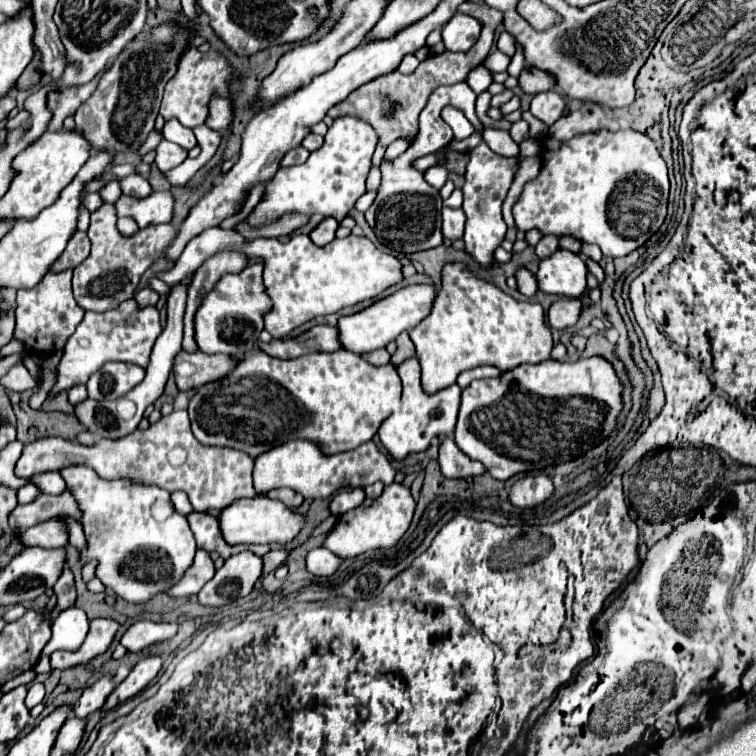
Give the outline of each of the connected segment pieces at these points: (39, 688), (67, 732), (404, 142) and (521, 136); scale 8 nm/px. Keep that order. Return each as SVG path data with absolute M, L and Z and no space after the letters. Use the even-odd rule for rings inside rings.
M33 682L31 688L29 688L29 692L27 692L27 700L25 700L27 708L33 708L33 706L37 706L39 702L43 702L43 696L45 696L43 684L41 684L41 682Z
M71 714L65 720L65 724L63 724L63 728L61 728L59 736L57 736L55 746L61 748L63 752L75 752L77 746L79 746L79 742L81 742L81 738L83 738L85 724L87 724L87 720L81 720L81 718L77 718L77 716Z
M397 138L395 142L391 142L389 146L387 146L387 152L385 152L385 158L387 160L393 160L393 158L397 158L399 154L403 154L407 148L409 148L409 140L407 138Z
M519 120L519 122L511 124L509 134L511 134L511 138L513 138L517 144L521 144L523 140L527 140L527 138L529 138L529 124L527 124L525 120Z

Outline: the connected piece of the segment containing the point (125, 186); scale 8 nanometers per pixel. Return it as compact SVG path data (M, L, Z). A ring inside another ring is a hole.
M139 174L123 178L123 180L119 180L119 184L121 184L123 194L135 196L135 198L145 198L145 196L149 196L153 192L151 186L149 186L149 182L147 182L147 178L143 178Z

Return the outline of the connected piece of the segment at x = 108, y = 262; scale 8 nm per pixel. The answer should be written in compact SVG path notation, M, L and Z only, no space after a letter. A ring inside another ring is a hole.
M103 204L91 214L89 258L73 270L73 294L81 308L87 312L105 312L117 308L121 302L135 296L141 274L153 264L153 260L173 242L175 230L171 224L157 224L139 230L131 238L123 238L115 228L117 210L115 204Z

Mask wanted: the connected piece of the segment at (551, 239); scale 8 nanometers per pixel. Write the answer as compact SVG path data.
M545 236L539 240L539 244L535 246L535 254L539 260L551 256L555 250L559 248L559 238L557 236Z

